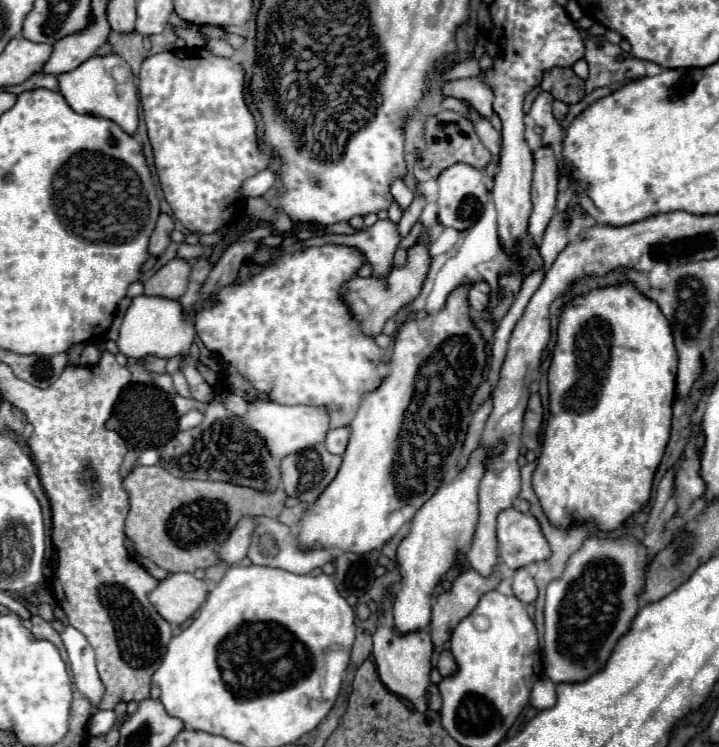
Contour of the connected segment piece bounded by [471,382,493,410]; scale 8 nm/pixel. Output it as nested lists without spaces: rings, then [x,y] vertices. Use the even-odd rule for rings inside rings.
[[[483,382],[479,388],[477,388],[477,392],[475,392],[475,396],[473,396],[473,402],[471,402],[471,408],[473,410],[477,410],[487,398],[489,398],[489,394],[491,394],[491,384],[489,382]]]

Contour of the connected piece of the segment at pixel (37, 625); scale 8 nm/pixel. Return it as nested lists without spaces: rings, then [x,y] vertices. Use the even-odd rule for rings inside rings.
[[[33,616],[33,618],[31,618],[31,622],[33,622],[33,628],[31,628],[33,636],[37,636],[37,638],[45,638],[45,640],[51,640],[51,642],[55,642],[55,644],[57,644],[57,648],[61,650],[59,634],[55,632],[55,628],[53,628],[49,622],[45,622],[41,616]]]

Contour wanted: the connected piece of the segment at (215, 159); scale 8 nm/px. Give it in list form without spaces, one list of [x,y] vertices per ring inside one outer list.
[[[205,48],[159,52],[149,56],[141,66],[139,98],[153,148],[157,178],[175,218],[191,232],[211,234],[223,224],[235,222],[243,208],[241,198],[237,198],[243,180],[269,166],[269,156],[259,152],[255,120],[243,100],[243,78],[245,72],[239,64],[229,58],[217,58]]]

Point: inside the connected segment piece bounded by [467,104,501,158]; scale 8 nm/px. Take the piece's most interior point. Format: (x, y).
(489, 136)

